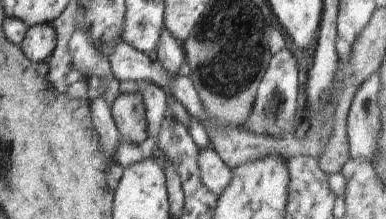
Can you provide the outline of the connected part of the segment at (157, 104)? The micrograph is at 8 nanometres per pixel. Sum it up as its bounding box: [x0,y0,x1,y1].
[139,83,168,139]

